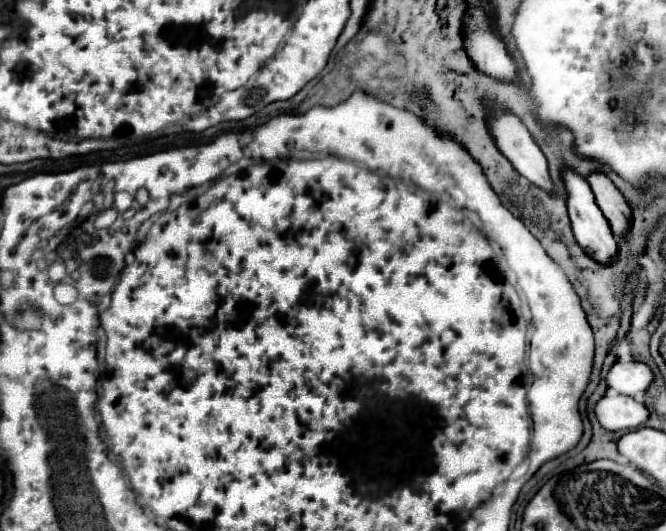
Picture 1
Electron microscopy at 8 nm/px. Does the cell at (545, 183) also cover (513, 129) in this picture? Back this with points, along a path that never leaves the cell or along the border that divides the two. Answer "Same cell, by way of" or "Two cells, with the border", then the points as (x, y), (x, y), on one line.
Same cell, by way of (530, 155)

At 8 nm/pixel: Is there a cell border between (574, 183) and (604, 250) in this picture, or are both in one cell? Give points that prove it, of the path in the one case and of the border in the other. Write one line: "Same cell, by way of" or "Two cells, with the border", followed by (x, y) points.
Same cell, by way of (594, 217)

